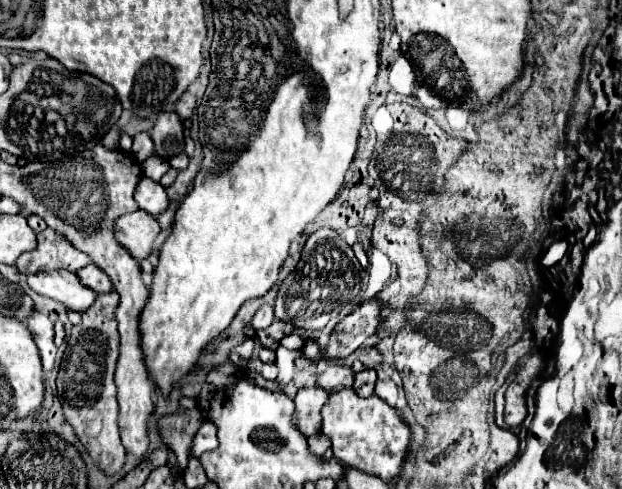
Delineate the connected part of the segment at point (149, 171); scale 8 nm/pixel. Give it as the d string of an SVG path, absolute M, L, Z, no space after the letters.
M151 156L147 160L141 162L141 172L145 178L151 178L155 182L159 182L159 178L169 170L169 164L157 156Z

